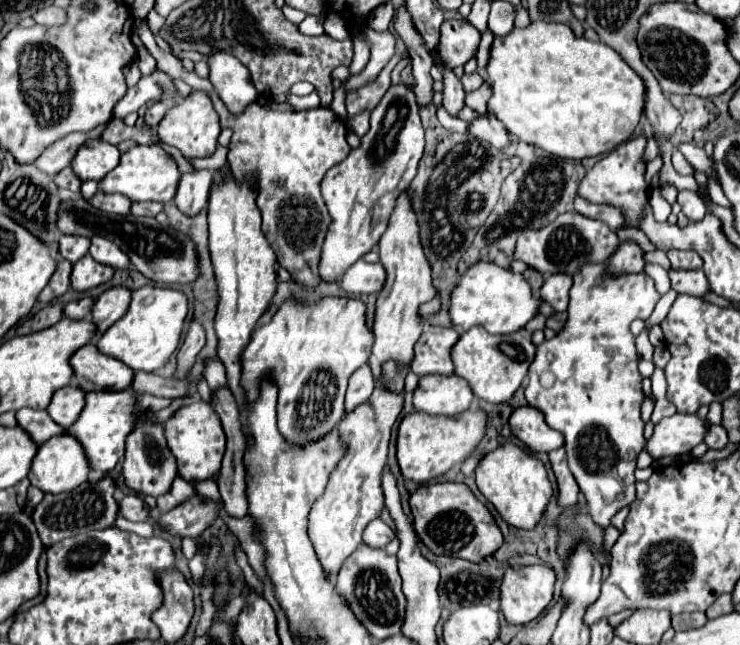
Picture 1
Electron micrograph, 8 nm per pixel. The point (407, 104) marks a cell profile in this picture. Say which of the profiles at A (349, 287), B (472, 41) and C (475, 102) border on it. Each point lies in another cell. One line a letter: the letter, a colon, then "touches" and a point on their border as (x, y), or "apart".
A: touches (349, 268)
B: apart
C: apart

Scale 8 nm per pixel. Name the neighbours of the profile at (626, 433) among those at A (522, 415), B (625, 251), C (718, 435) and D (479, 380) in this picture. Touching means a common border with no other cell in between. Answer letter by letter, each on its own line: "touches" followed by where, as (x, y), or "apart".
A: touches (547, 423)
B: touches (620, 275)
C: apart
D: touches (529, 365)

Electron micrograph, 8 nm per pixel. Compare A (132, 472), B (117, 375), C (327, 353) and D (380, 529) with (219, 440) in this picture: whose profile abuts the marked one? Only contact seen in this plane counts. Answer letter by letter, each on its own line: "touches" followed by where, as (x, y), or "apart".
A: touches (169, 449)
B: apart
C: apart
D: apart

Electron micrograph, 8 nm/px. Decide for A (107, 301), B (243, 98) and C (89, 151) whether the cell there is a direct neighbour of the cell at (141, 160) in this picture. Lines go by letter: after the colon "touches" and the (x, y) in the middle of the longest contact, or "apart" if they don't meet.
A: apart
B: apart
C: touches (112, 169)

